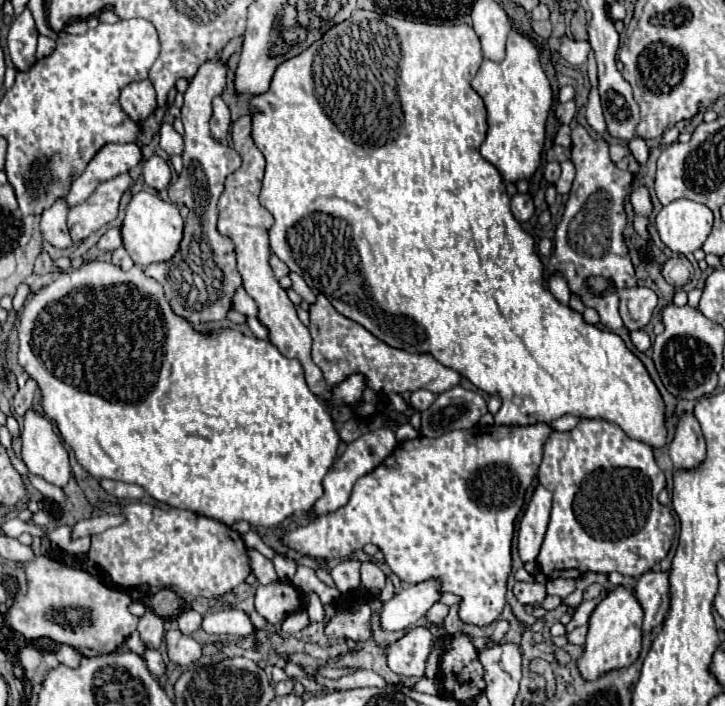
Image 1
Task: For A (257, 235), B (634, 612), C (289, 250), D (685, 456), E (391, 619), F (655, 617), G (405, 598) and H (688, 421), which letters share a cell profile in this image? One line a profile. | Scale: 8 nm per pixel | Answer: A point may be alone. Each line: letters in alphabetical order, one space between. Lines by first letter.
A
B
C
D H
E G
F

